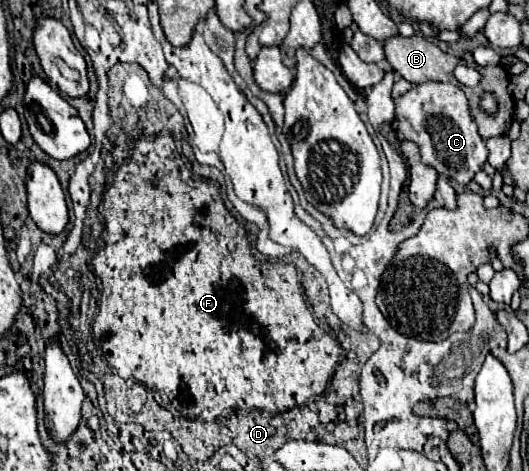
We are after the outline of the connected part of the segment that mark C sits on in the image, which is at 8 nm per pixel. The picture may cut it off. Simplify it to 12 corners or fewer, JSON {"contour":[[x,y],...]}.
{"contour":[[415,84],[395,102],[399,140],[467,186],[489,150],[459,86]]}

